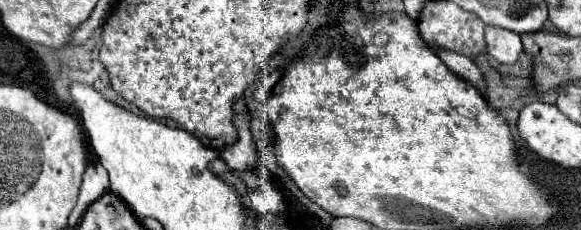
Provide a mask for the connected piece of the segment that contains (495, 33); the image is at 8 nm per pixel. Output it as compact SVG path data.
M485 27L485 39L487 51L497 59L497 63L515 63L519 53L523 51L521 37L501 27Z

